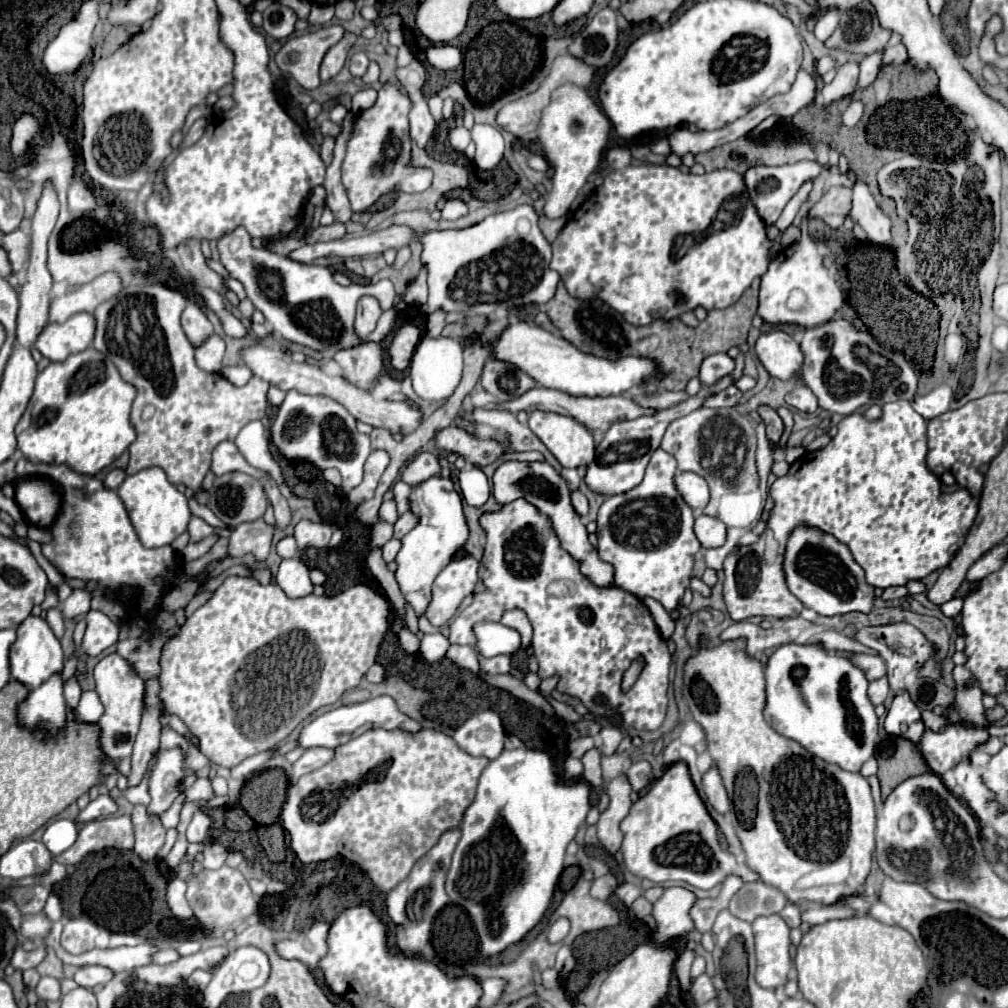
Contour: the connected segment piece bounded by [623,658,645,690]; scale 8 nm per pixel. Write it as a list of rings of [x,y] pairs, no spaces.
[[[637,658],[637,660],[627,668],[627,672],[625,672],[625,676],[623,676],[623,690],[627,690],[627,688],[629,688],[629,686],[639,678],[643,666],[645,666],[643,658]]]

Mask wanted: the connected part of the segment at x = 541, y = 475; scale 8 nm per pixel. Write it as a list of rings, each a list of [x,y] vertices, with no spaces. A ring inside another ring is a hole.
[[[503,462],[495,474],[493,474],[493,496],[499,506],[505,506],[507,502],[513,502],[515,498],[525,498],[531,502],[541,514],[545,514],[551,520],[551,526],[561,542],[561,546],[575,556],[581,562],[581,572],[597,586],[611,586],[613,584],[613,566],[607,562],[601,562],[593,546],[587,538],[587,528],[583,524],[583,518],[575,512],[571,498],[569,498],[569,486],[565,478],[547,462]]]

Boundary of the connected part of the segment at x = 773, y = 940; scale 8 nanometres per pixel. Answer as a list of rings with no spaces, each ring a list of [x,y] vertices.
[[[759,916],[753,920],[757,982],[763,988],[779,988],[787,982],[791,970],[791,938],[789,926],[781,916]]]

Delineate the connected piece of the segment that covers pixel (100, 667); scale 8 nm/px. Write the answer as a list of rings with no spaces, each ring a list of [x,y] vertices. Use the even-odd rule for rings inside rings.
[[[109,654],[95,666],[95,684],[97,684],[97,694],[101,698],[101,704],[105,706],[105,712],[99,720],[101,750],[107,758],[111,758],[117,764],[121,774],[129,776],[131,750],[133,750],[133,742],[141,722],[143,680],[139,678],[139,674],[133,670],[133,666],[127,660],[123,660],[119,654]]]

